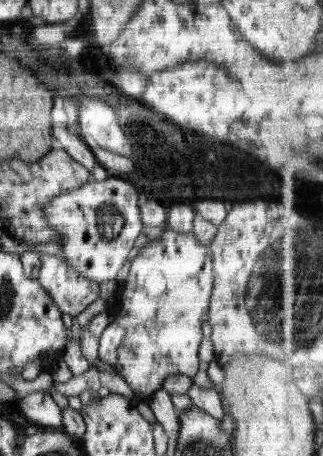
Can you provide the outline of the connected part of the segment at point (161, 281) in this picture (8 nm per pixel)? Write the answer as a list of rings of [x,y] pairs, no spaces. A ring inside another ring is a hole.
[[[166,227],[161,238],[157,238],[157,240],[153,240],[146,246],[140,248],[136,257],[131,261],[126,279],[127,281],[123,285],[123,291],[121,294],[115,294],[116,302],[108,308],[109,311],[112,311],[114,319],[113,322],[101,333],[99,341],[99,360],[106,362],[111,366],[116,366],[116,370],[132,388],[134,394],[153,395],[154,392],[157,392],[157,390],[162,388],[163,381],[171,375],[184,374],[185,376],[191,377],[196,375],[196,372],[199,370],[198,350],[203,338],[201,324],[203,324],[205,320],[208,320],[210,298],[214,285],[213,274],[213,261],[210,248],[203,243],[197,242],[195,233],[192,230],[182,233]]]

